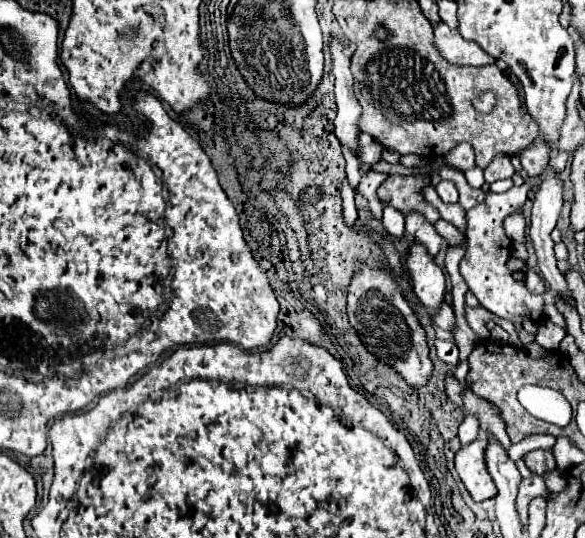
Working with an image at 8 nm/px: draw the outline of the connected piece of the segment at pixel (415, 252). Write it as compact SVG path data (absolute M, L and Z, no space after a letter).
M410 243L406 255L406 269L420 303L426 309L438 309L444 301L446 277L442 269L436 265L436 259L426 251L422 243Z

